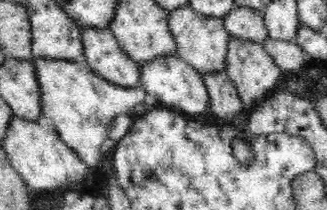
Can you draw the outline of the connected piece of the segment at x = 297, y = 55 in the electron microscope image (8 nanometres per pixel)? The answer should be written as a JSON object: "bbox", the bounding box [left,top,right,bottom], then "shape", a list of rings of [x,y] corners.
{"bbox":[262,37,308,74],"shape":[[[269,37],[262,45],[283,74],[298,72],[308,60],[306,52],[296,42],[273,40]]]}

